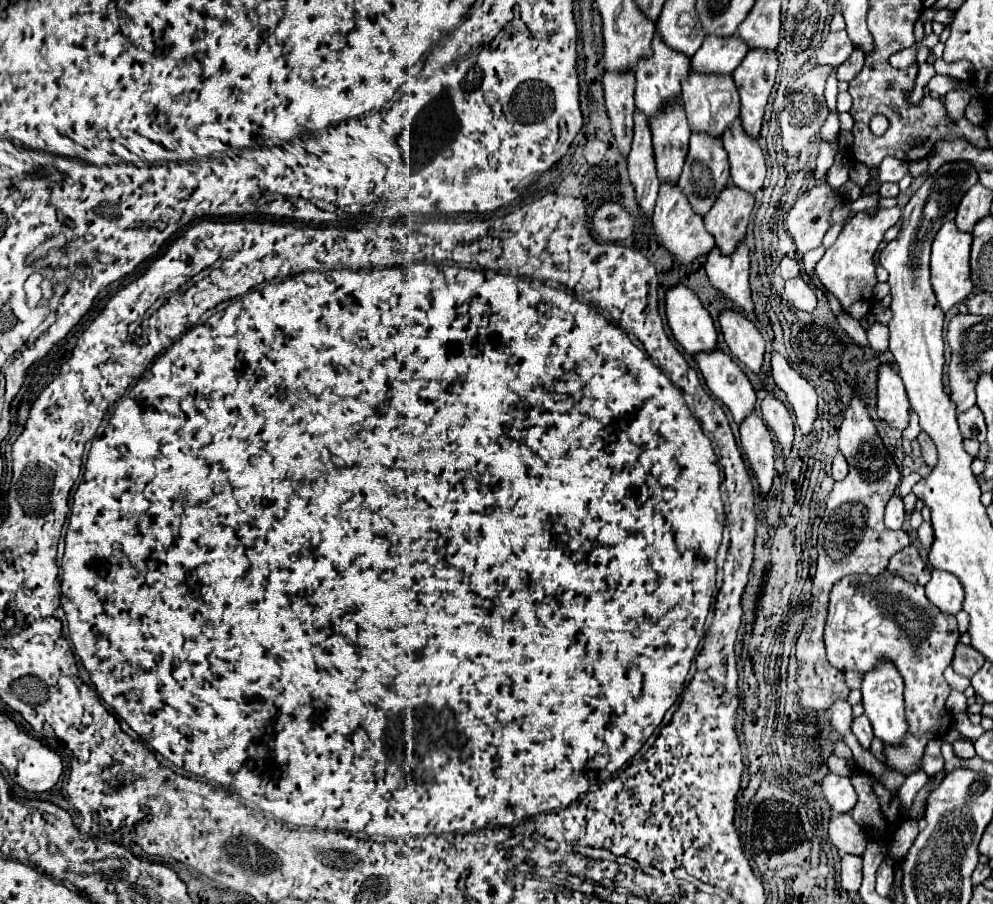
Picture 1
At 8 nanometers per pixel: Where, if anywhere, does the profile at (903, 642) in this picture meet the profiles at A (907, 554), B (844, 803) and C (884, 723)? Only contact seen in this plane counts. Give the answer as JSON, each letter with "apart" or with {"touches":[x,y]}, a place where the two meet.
{"A":{"touches":[904,578]},"B":"apart","C":{"touches":[903,698]}}

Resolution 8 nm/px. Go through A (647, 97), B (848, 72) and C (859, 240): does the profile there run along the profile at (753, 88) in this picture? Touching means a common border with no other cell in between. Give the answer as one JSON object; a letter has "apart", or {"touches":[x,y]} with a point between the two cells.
{"A":"apart","B":"apart","C":"apart"}

